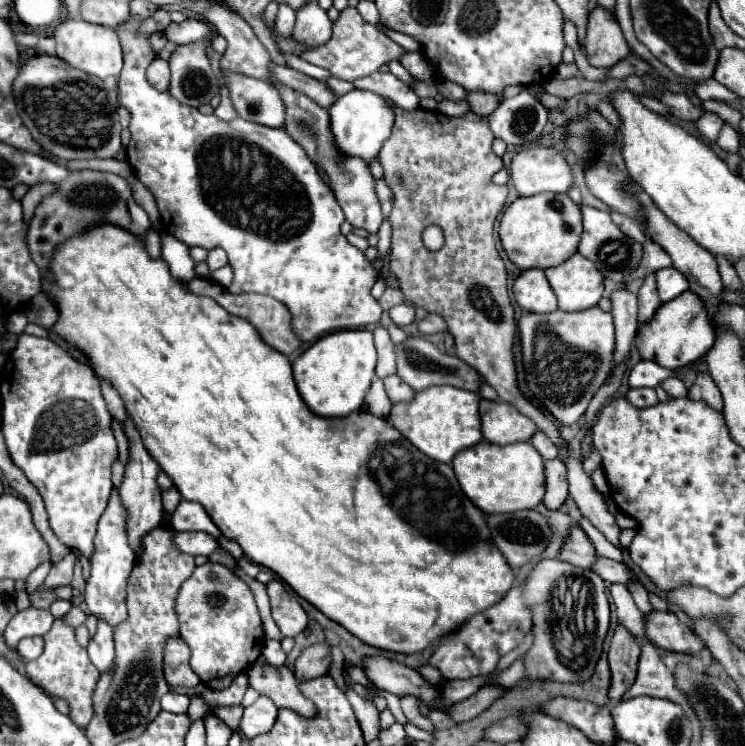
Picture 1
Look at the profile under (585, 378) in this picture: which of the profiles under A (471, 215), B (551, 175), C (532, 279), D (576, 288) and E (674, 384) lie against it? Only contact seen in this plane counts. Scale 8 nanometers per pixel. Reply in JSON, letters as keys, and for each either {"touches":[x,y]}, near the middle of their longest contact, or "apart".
{"A":{"touches":[539,404]},"B":"apart","C":{"touches":[539,312]},"D":{"touches":[577,310]},"E":"apart"}

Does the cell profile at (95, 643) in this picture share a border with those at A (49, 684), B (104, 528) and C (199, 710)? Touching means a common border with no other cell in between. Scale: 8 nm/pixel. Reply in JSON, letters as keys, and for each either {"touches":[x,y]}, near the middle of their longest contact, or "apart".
{"A":{"touches":[92,662]},"B":{"touches":[106,621]},"C":"apart"}

